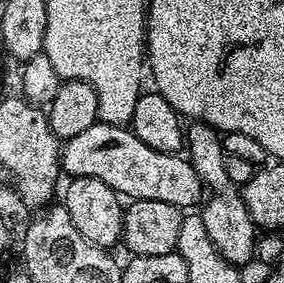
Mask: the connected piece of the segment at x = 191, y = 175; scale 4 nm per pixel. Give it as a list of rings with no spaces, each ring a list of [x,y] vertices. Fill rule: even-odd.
[[[97,121],[79,136],[68,139],[60,147],[60,169],[70,179],[95,178],[103,180],[118,195],[129,200],[163,200],[178,208],[200,203],[203,183],[188,157],[181,154],[155,152],[128,125],[113,126],[110,122]]]

